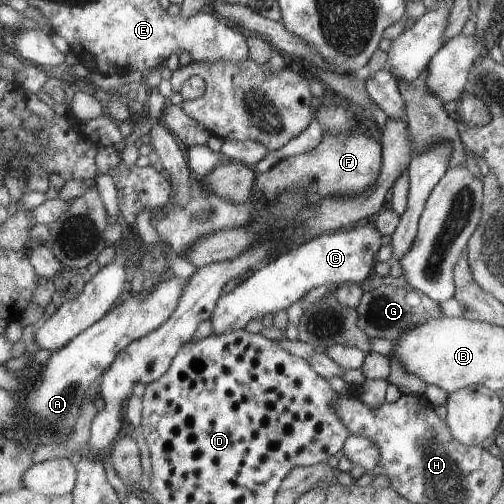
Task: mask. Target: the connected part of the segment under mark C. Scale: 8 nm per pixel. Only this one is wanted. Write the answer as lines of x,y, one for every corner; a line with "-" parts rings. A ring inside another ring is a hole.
364,222
362,226
351,230
341,229
339,232
322,234
297,248
278,254
252,273
252,276
243,279
235,290
219,298
210,319
212,333
223,336
230,330
245,330
251,320
262,320
268,314
275,316
277,312
289,308
307,292
323,284
329,284
333,288
344,283
368,284
374,273
377,252
381,250
383,242
383,234
373,223

